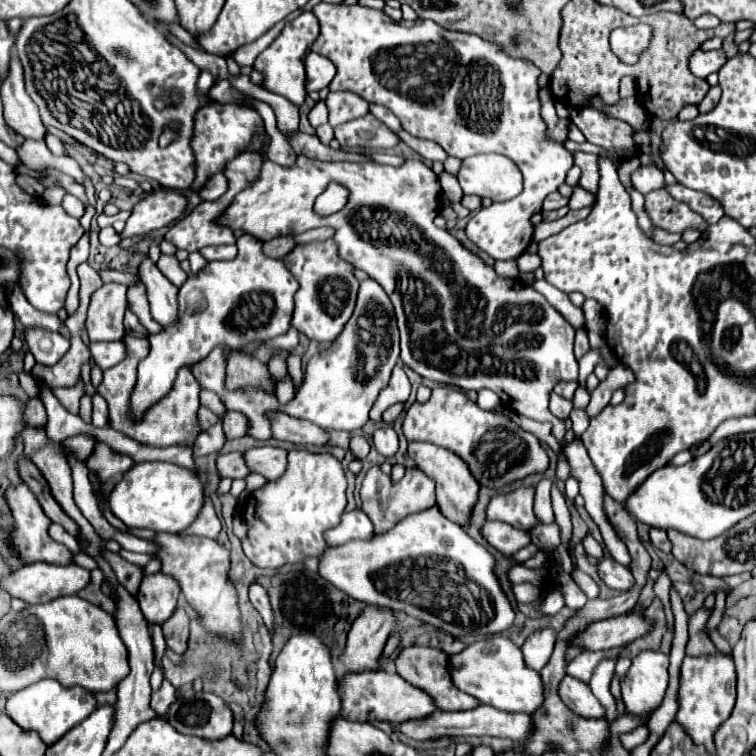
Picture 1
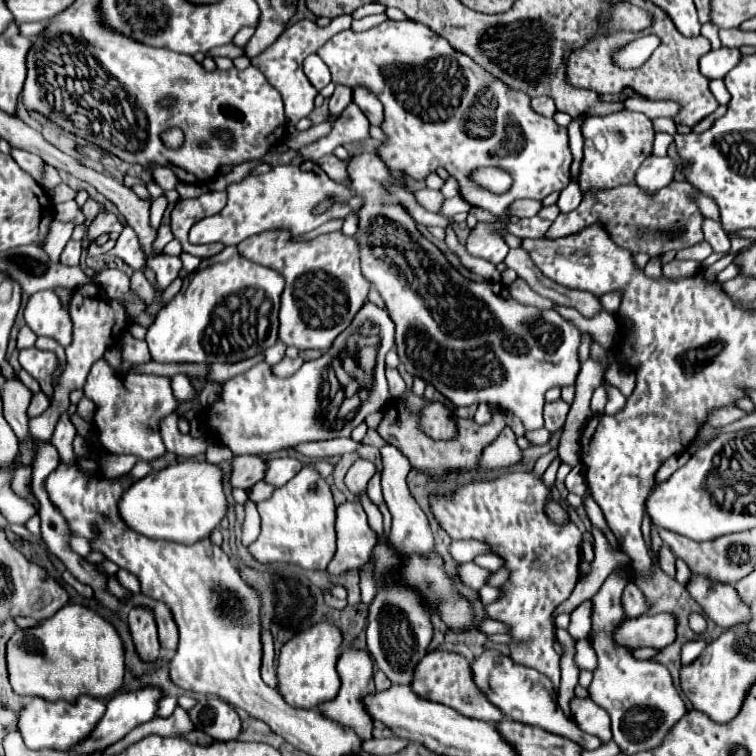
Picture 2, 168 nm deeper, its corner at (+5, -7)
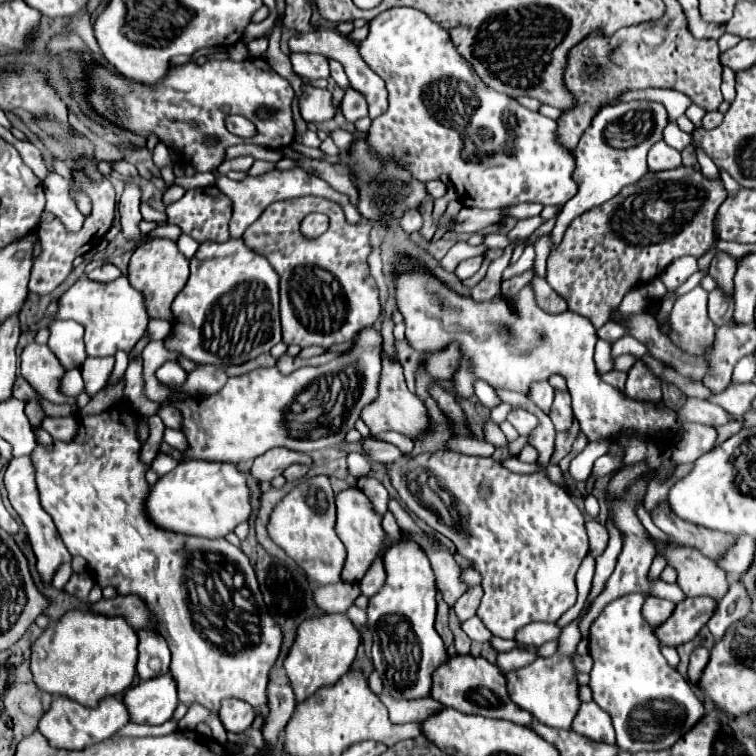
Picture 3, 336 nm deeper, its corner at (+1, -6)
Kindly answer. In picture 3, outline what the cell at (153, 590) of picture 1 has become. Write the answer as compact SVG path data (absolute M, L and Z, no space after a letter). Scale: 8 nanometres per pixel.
M139 630L139 662L137 674L141 680L149 680L169 672L169 648L165 638L155 630Z

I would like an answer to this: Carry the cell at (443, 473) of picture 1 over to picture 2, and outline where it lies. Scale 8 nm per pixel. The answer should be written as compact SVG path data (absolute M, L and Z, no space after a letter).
M407 389L403 393L403 397L399 397L399 399L391 397L387 401L387 407L383 407L383 419L377 427L377 433L389 445L395 445L411 461L411 467L415 467L415 469L427 469L429 473L435 473L435 475L441 473L443 469L465 469L465 471L469 471L471 467L477 467L477 461L479 461L479 455L483 453L483 447L487 447L487 443L493 443L495 437L505 427L501 413L493 413L493 421L487 423L487 425L477 425L471 419L461 419L461 417L453 415L451 419L455 419L455 425L459 427L459 435L455 435L457 439L435 441L429 435L425 435L423 429L419 427L421 407L425 407L425 403L427 403L427 399L417 397L417 395L413 395L411 389Z

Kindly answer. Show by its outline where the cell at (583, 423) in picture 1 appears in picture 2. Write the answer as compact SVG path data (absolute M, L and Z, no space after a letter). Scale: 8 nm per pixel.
M541 428L534 431L527 431L524 435L533 445L544 445L549 441L552 434L545 428Z

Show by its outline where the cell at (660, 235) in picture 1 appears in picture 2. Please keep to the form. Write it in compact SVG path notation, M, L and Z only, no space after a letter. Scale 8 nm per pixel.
M651 257L645 266L644 273L650 278L659 278L662 275L661 257Z

